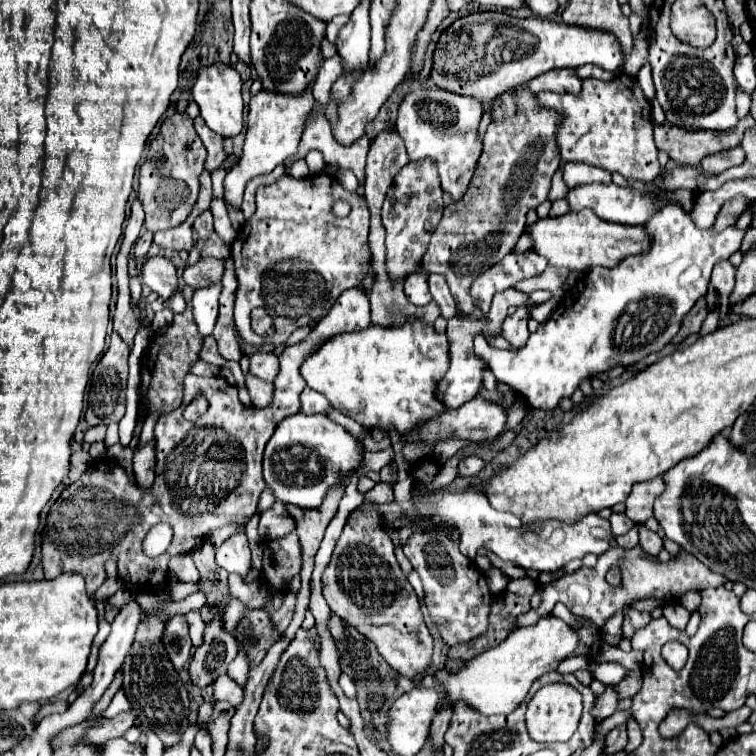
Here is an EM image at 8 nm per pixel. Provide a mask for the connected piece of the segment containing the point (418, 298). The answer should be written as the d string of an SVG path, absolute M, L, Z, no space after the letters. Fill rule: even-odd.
M412 274L408 276L404 284L406 296L414 306L424 306L432 300L432 294L428 290L428 276L426 274Z

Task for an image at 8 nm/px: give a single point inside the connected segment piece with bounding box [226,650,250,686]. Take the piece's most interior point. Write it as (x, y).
(238, 670)

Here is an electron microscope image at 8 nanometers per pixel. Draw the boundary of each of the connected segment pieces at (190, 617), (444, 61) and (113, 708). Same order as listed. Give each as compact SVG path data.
M192 610L186 614L186 620L190 624L190 638L192 638L192 644L194 646L200 646L202 644L202 634L204 634L204 620L200 616L200 612Z
M474 12L458 18L440 34L432 60L428 80L436 88L488 102L554 68L596 64L614 72L622 64L622 52L616 38L608 32L566 26L546 18L514 18L500 12Z
M118 690L116 696L112 698L110 706L104 710L104 716L106 716L106 718L112 718L112 716L116 716L116 714L122 712L122 710L130 710L130 702L128 702L128 698L124 696L124 690Z

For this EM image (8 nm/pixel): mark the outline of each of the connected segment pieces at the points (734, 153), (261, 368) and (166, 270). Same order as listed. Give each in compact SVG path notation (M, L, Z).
M740 146L732 148L732 150L724 150L724 152L716 152L712 156L706 156L702 162L700 162L700 170L704 174L720 174L732 166L738 166L742 164L744 160L744 150Z
M252 356L250 374L260 380L274 382L274 378L278 376L278 356Z
M148 256L142 262L142 284L150 288L152 292L160 294L164 300L170 298L170 294L178 288L176 268L170 260L164 256Z

